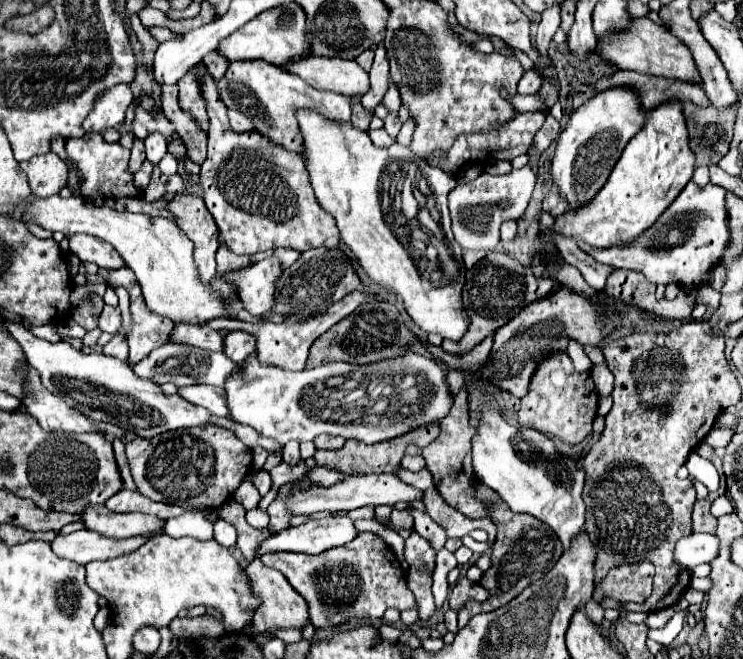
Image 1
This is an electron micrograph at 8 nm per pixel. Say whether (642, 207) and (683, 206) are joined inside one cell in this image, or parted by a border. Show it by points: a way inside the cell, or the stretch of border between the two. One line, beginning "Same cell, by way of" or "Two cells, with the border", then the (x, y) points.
Two cells, with the border (642, 235), (642, 233), (645, 233), (658, 221), (660, 215), (670, 207), (671, 202), (675, 201), (675, 198), (682, 192), (682, 189), (692, 180)

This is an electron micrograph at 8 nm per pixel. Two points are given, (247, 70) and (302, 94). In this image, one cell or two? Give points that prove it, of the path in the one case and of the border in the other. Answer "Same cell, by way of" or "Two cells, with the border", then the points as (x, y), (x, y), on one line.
Same cell, by way of (300, 96)

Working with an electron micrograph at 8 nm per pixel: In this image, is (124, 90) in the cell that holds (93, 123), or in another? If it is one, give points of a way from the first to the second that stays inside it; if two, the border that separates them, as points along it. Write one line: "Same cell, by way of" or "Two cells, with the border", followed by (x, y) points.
Same cell, by way of (105, 105)

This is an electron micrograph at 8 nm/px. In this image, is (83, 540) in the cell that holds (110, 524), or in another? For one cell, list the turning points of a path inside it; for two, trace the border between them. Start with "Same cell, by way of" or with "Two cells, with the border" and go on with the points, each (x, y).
Two cells, with the border (83, 528), (95, 531), (104, 537), (116, 538), (117, 540), (144, 536)

